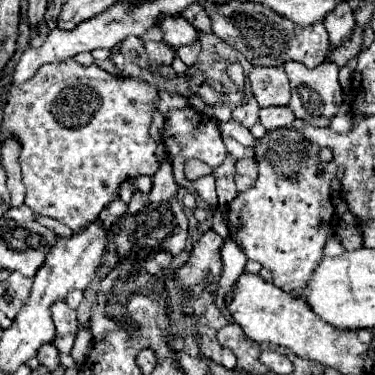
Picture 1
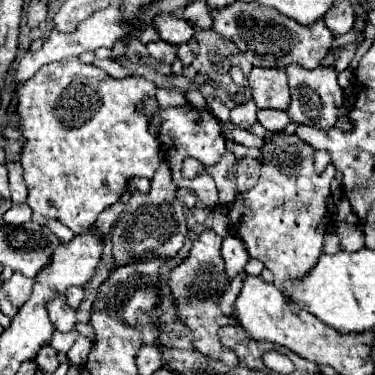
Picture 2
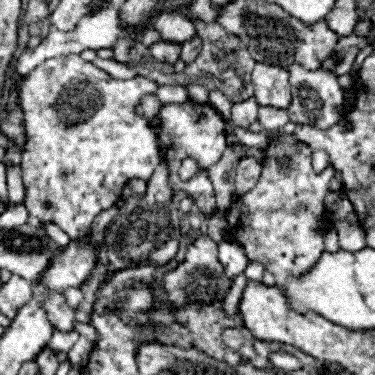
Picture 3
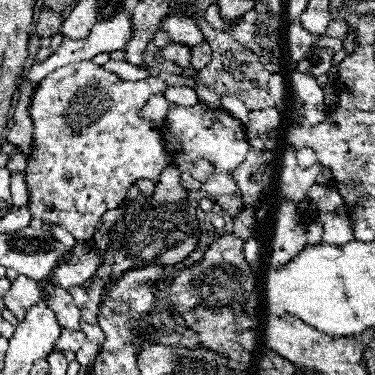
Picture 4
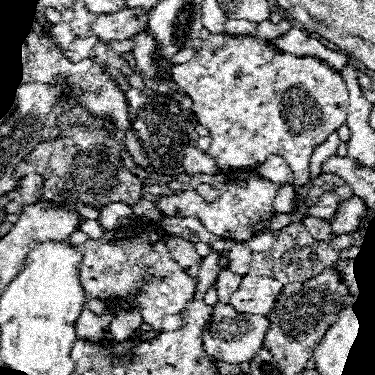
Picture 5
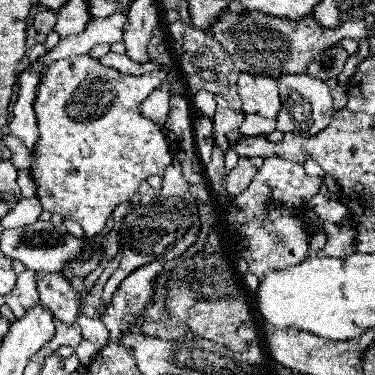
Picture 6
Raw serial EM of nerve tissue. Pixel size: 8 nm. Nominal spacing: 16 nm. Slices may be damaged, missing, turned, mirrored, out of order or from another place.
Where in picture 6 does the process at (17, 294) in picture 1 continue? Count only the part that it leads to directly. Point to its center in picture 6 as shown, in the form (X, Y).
(24, 296)

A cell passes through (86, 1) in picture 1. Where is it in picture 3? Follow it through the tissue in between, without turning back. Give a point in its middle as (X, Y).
(81, 3)

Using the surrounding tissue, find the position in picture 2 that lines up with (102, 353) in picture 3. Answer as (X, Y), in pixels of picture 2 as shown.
(101, 354)

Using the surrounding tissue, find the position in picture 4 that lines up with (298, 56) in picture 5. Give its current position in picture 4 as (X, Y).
(35, 125)

